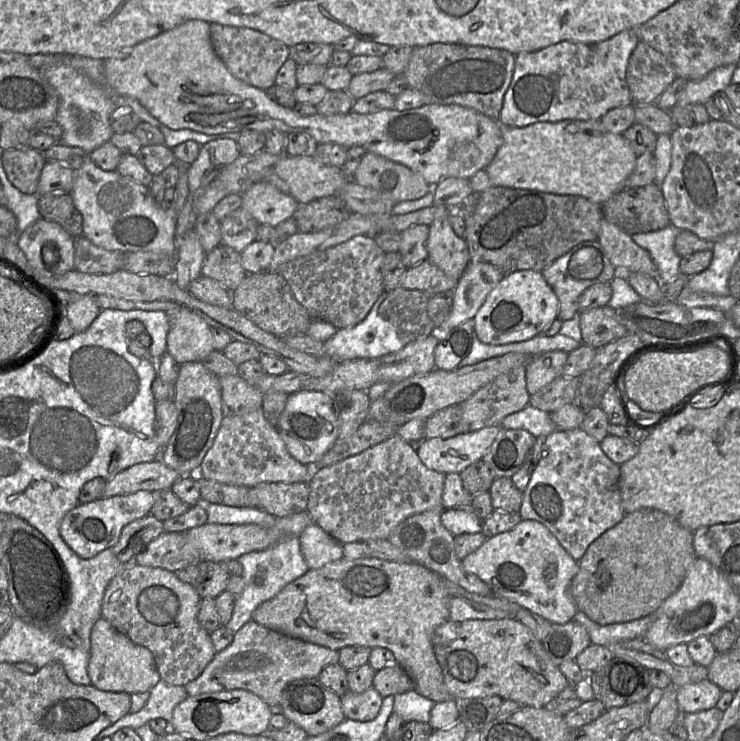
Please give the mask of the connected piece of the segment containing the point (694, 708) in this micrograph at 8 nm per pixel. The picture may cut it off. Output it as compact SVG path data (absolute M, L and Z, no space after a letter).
M708 679L677 687L679 711L687 714L716 707L722 691Z

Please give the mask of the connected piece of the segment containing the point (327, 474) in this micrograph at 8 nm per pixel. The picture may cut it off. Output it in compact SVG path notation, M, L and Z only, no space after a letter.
M398 434L314 473L309 481L307 512L330 537L341 544L385 539L393 529L412 515L428 510L443 509L445 474L427 468L410 443Z

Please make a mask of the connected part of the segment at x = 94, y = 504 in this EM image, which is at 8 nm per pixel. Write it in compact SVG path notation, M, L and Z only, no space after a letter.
M142 490L79 504L63 518L60 525L61 537L80 558L93 558L100 552L116 545L127 524L150 514L153 503L153 493Z

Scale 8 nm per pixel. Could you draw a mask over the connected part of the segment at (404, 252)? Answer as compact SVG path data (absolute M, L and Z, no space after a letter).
M414 225L401 232L399 253L407 268L415 266L428 258L427 240L429 226Z

